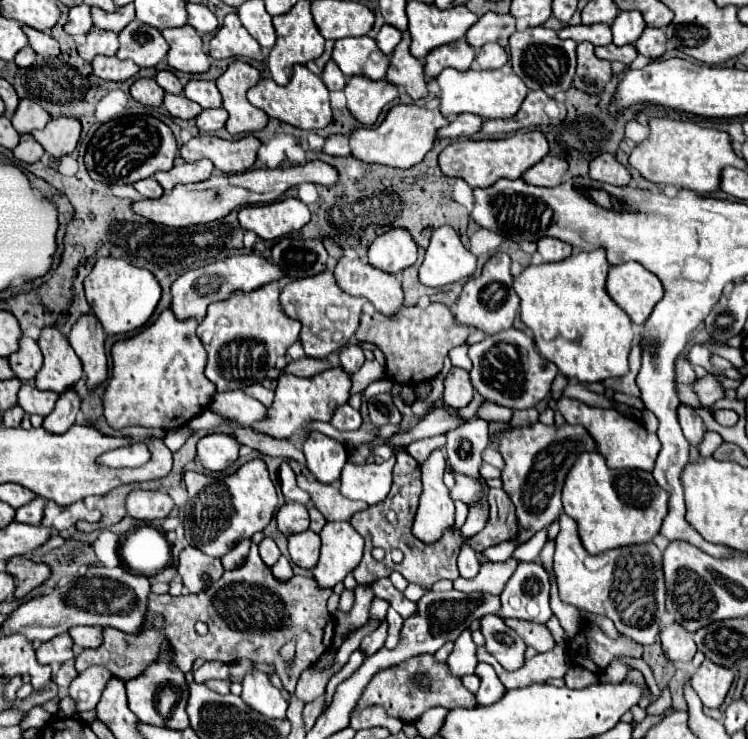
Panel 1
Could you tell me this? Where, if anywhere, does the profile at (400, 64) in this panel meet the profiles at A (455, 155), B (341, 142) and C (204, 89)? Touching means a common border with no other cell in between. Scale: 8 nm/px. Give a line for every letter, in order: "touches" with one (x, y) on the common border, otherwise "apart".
A: apart
B: apart
C: apart

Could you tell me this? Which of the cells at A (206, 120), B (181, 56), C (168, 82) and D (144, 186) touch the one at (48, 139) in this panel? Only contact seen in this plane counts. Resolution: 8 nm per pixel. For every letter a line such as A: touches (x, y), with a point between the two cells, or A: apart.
A: apart
B: apart
C: apart
D: apart

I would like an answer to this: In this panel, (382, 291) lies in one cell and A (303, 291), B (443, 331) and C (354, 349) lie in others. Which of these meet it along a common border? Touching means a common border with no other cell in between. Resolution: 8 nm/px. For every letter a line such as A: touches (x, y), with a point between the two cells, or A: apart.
A: touches (346, 292)
B: touches (388, 315)
C: apart

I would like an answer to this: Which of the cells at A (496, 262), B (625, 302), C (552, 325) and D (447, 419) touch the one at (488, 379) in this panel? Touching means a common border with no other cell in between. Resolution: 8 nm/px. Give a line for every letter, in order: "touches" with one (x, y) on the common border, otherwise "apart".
A: touches (499, 332)
B: apart
C: touches (540, 354)
D: apart

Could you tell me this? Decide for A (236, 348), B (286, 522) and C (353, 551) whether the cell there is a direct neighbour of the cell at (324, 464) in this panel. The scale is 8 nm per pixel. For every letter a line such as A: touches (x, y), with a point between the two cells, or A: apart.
A: apart
B: apart
C: apart

